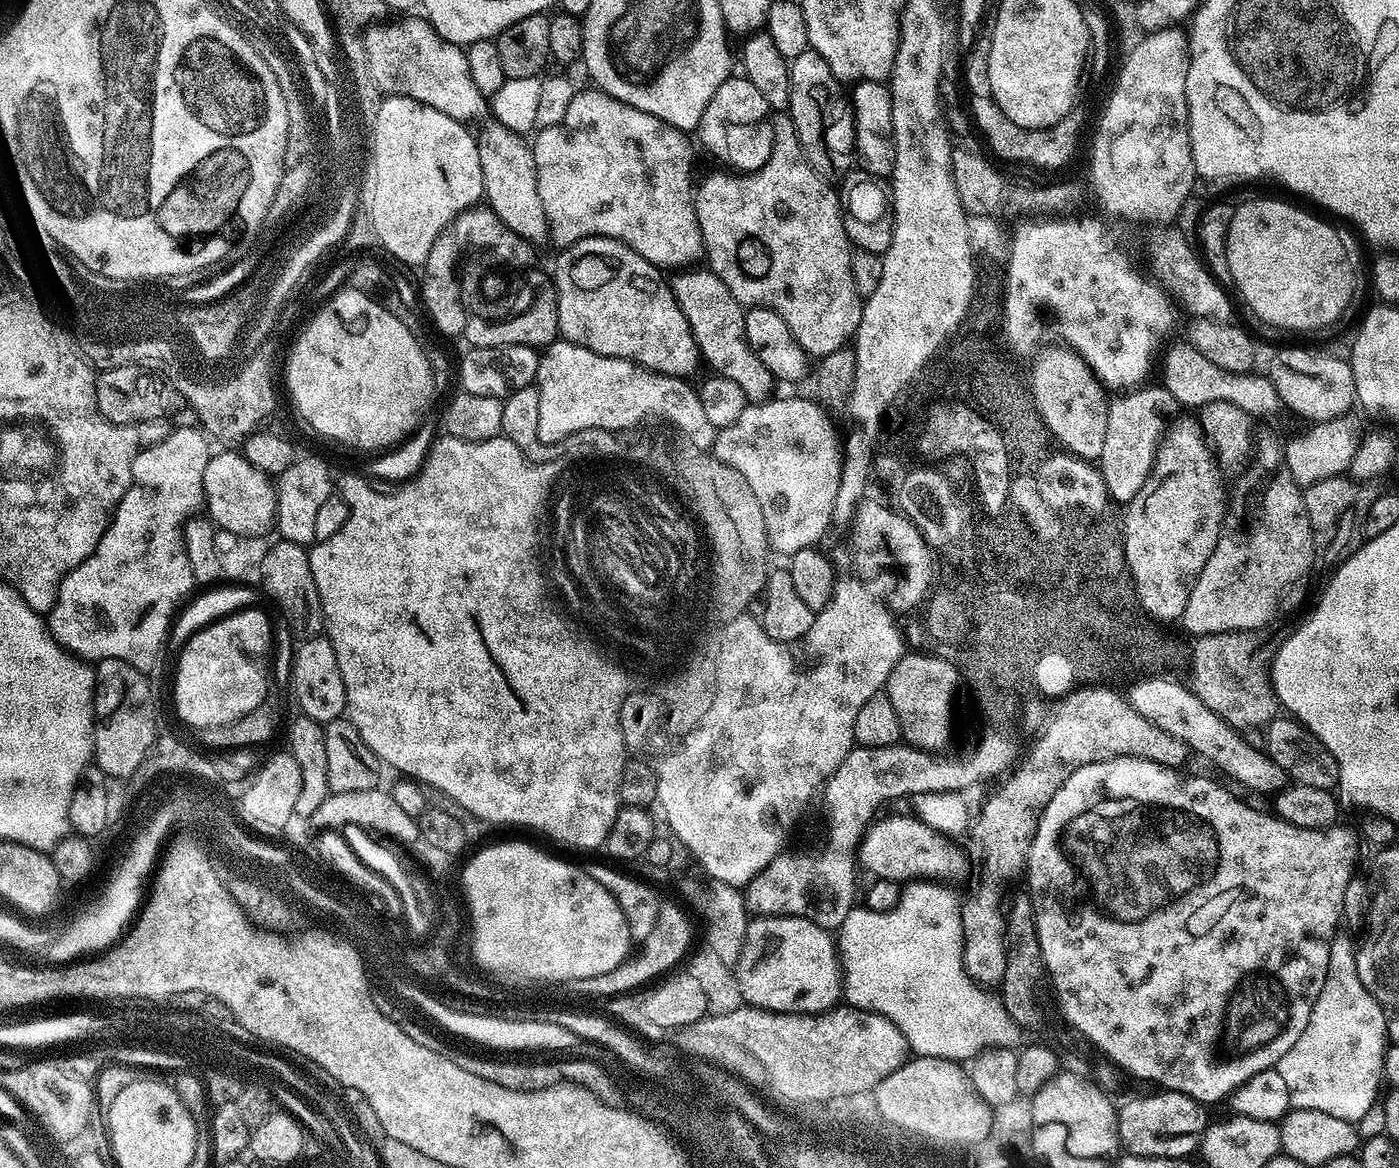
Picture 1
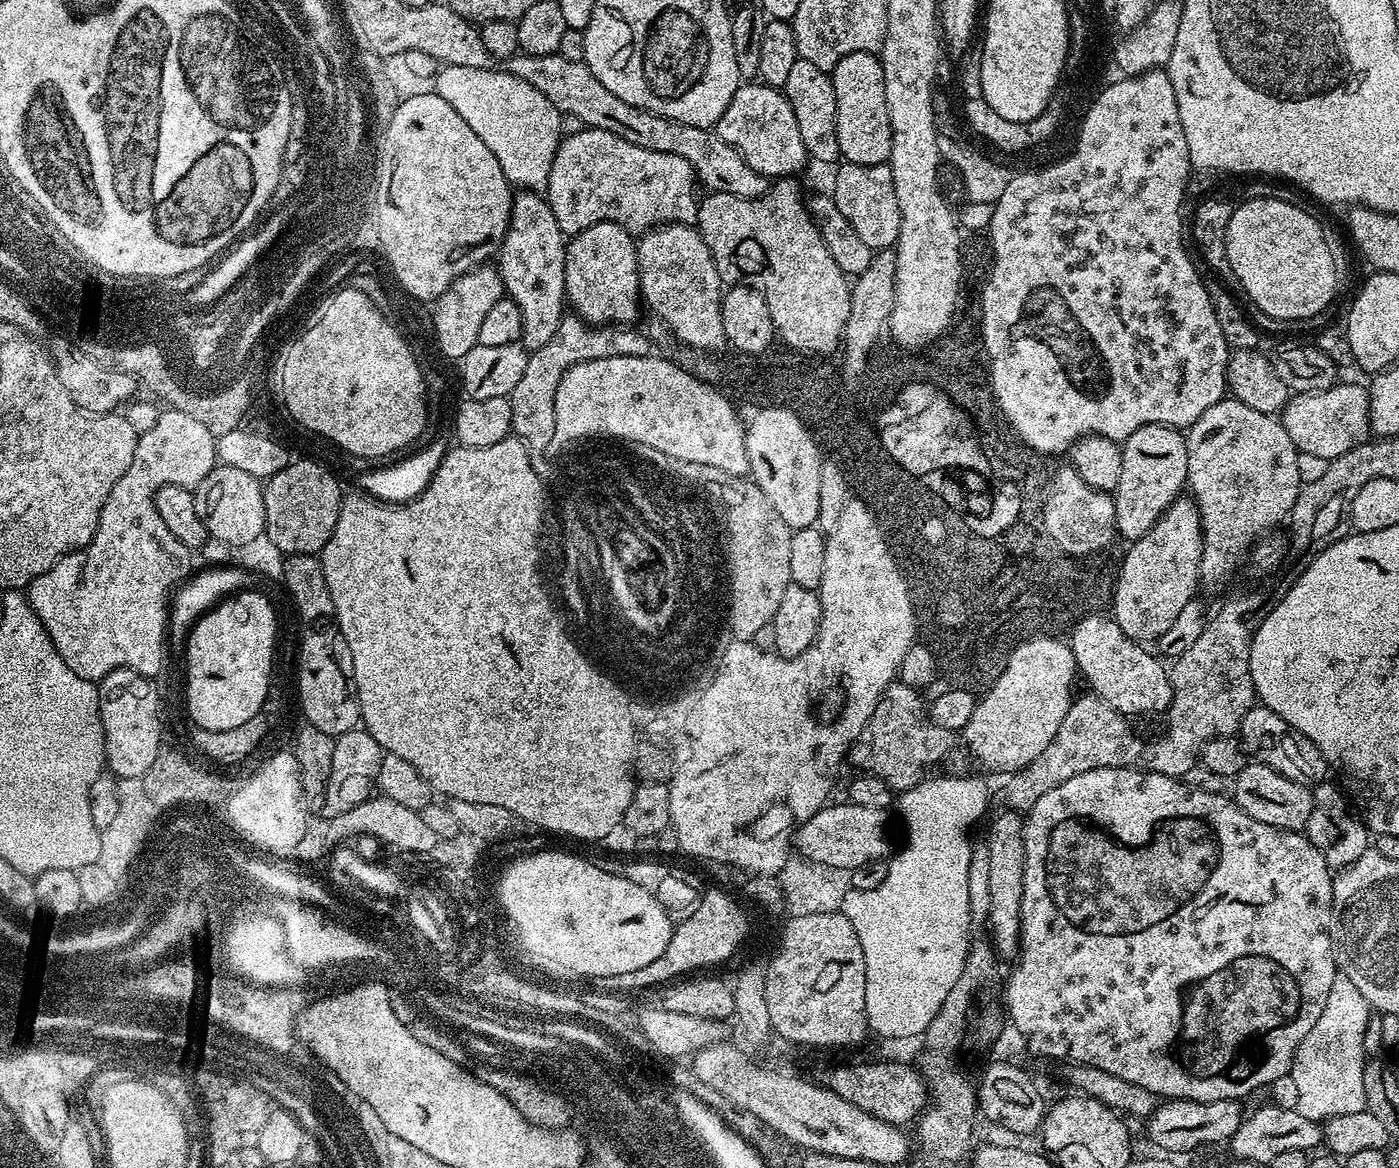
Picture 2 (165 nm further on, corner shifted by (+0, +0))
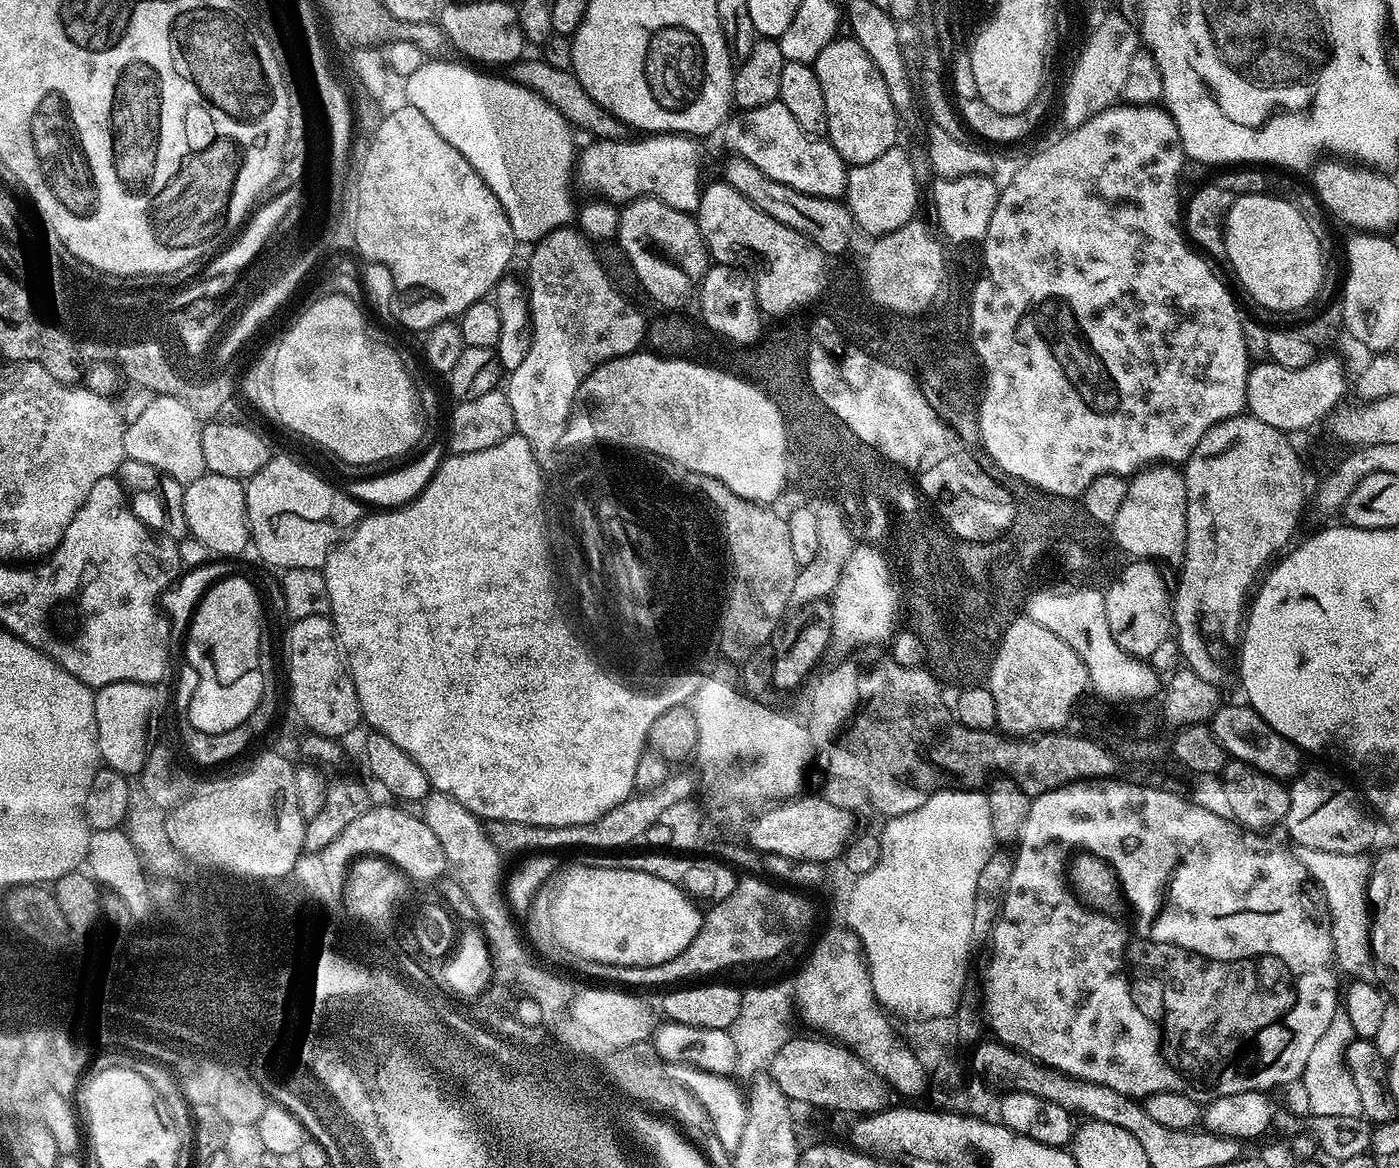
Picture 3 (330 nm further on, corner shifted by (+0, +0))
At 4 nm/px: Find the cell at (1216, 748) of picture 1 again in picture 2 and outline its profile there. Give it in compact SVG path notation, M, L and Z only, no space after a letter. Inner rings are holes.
M1080 616L1071 629L1070 647L1079 675L1088 679L1088 684L1099 699L1110 702L1113 713L1125 712L1128 716L1136 716L1139 712L1167 713L1172 704L1172 682L1166 668L1163 668L1150 653L1143 643L1132 640L1116 624L1111 616Z

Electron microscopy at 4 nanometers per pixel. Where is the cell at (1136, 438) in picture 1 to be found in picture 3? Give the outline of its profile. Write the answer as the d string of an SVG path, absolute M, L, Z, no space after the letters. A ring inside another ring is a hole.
M1176 466L1148 467L1131 477L1128 485L1128 497L1118 512L1118 518L1110 525L1111 537L1124 554L1138 560L1183 561L1186 542L1186 482L1184 473Z

